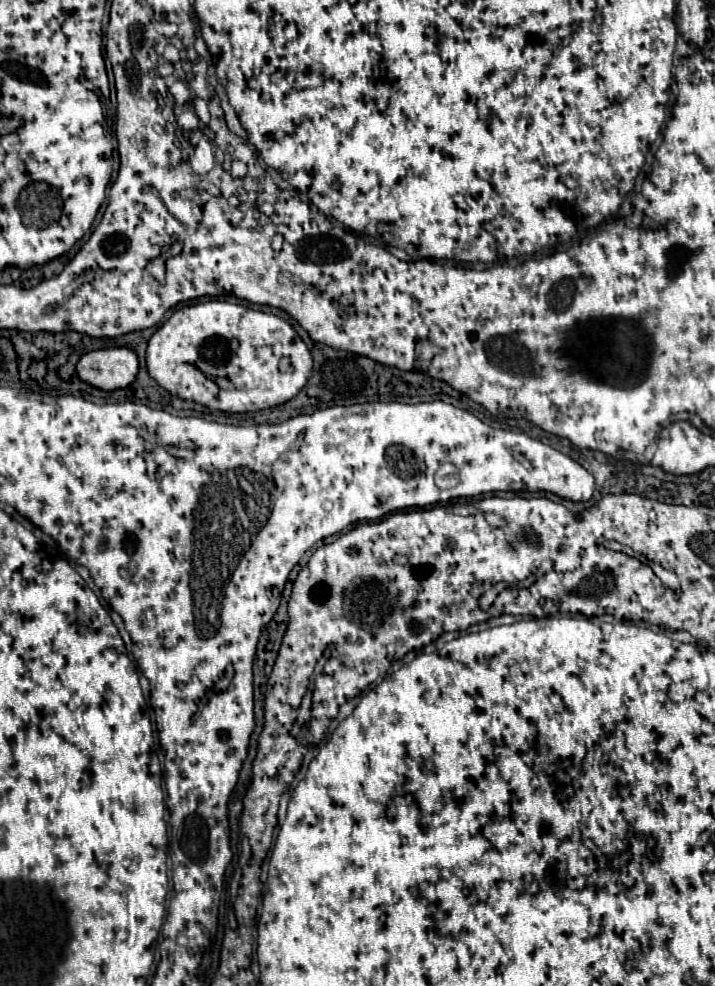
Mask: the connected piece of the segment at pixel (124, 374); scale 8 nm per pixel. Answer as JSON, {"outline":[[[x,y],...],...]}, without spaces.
{"outline":[[[128,347],[96,349],[82,355],[76,371],[82,381],[104,391],[114,391],[128,387],[136,379],[138,357]]]}

